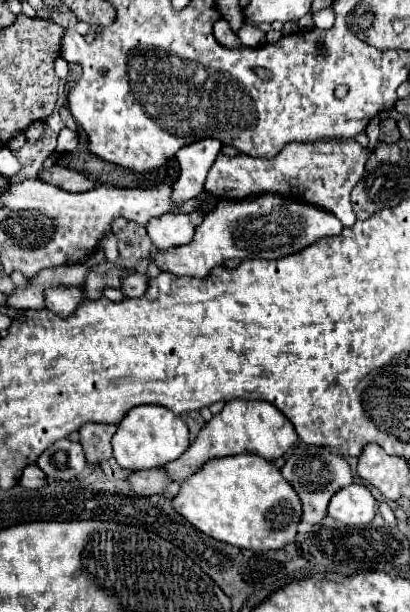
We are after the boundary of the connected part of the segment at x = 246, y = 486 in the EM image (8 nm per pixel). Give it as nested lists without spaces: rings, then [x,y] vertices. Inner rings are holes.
[[[250,453],[208,461],[194,477],[182,483],[180,493],[174,497],[172,505],[178,509],[178,513],[182,513],[182,517],[186,517],[196,529],[206,533],[208,537],[256,553],[282,549],[284,545],[294,541],[298,533],[296,527],[302,519],[302,501],[294,487],[282,477],[280,469],[276,469],[276,465],[266,461],[264,457],[256,457]]]

